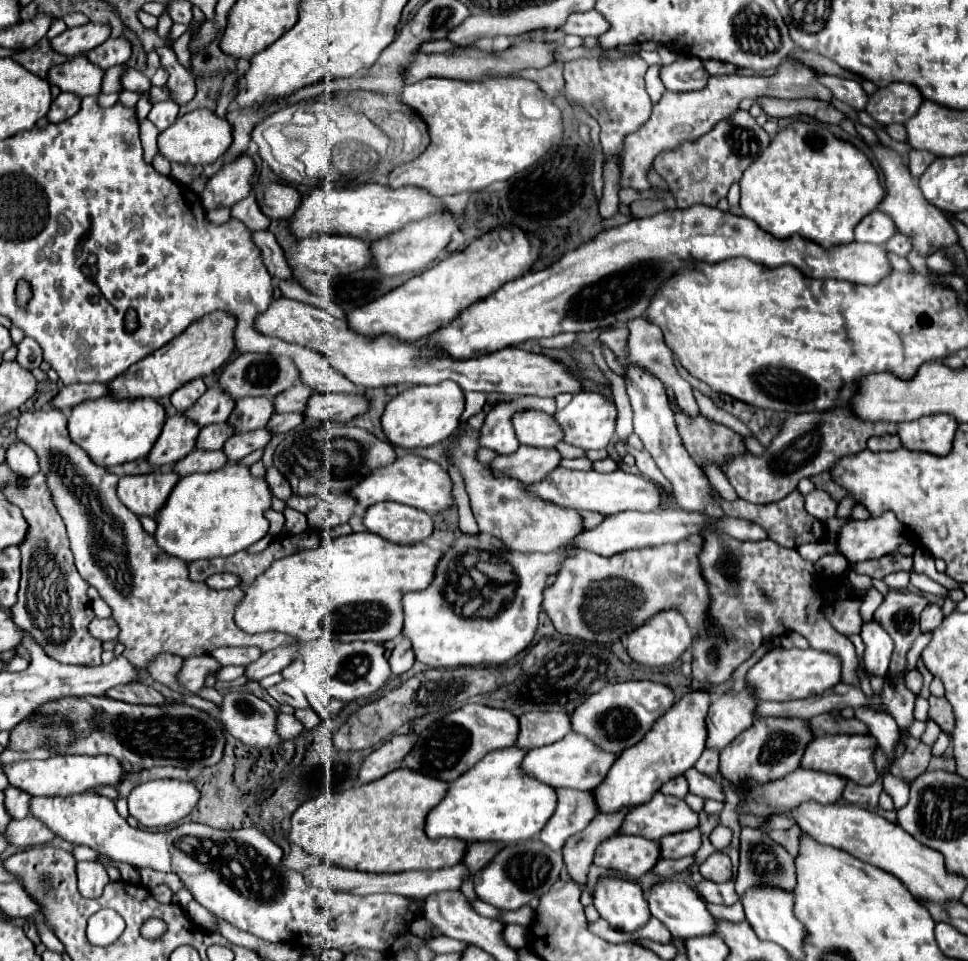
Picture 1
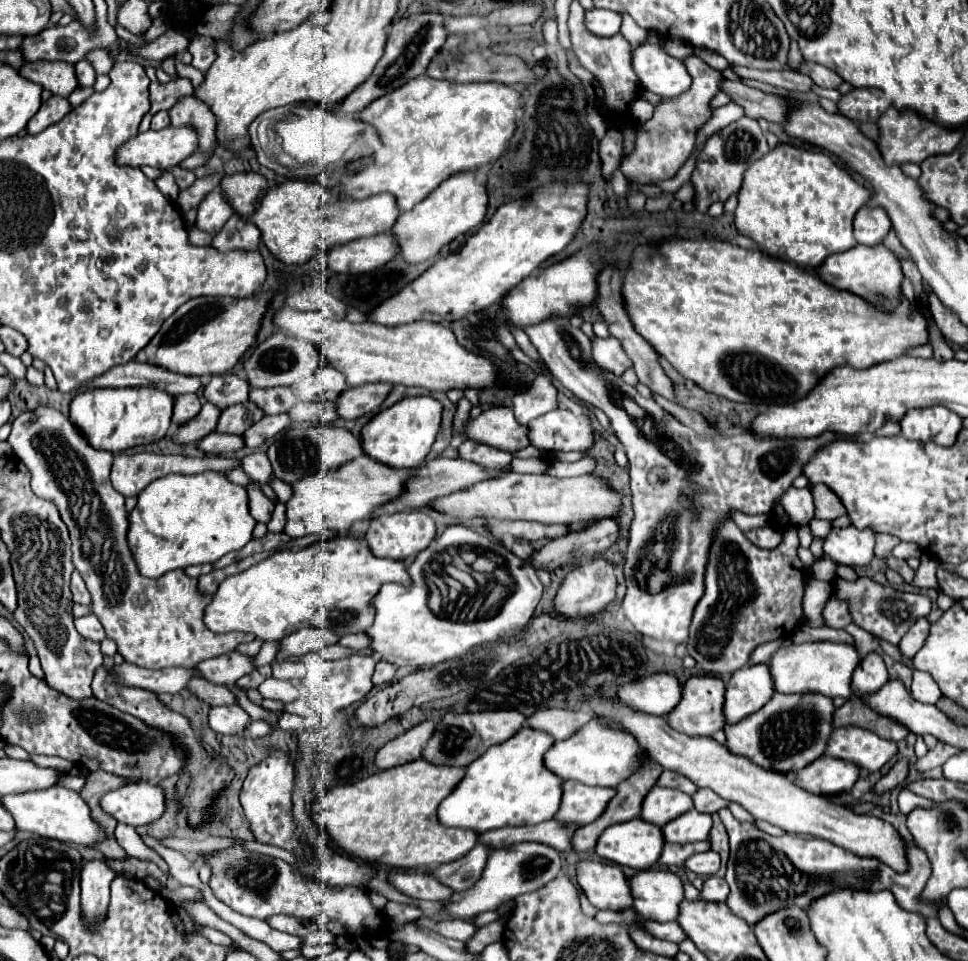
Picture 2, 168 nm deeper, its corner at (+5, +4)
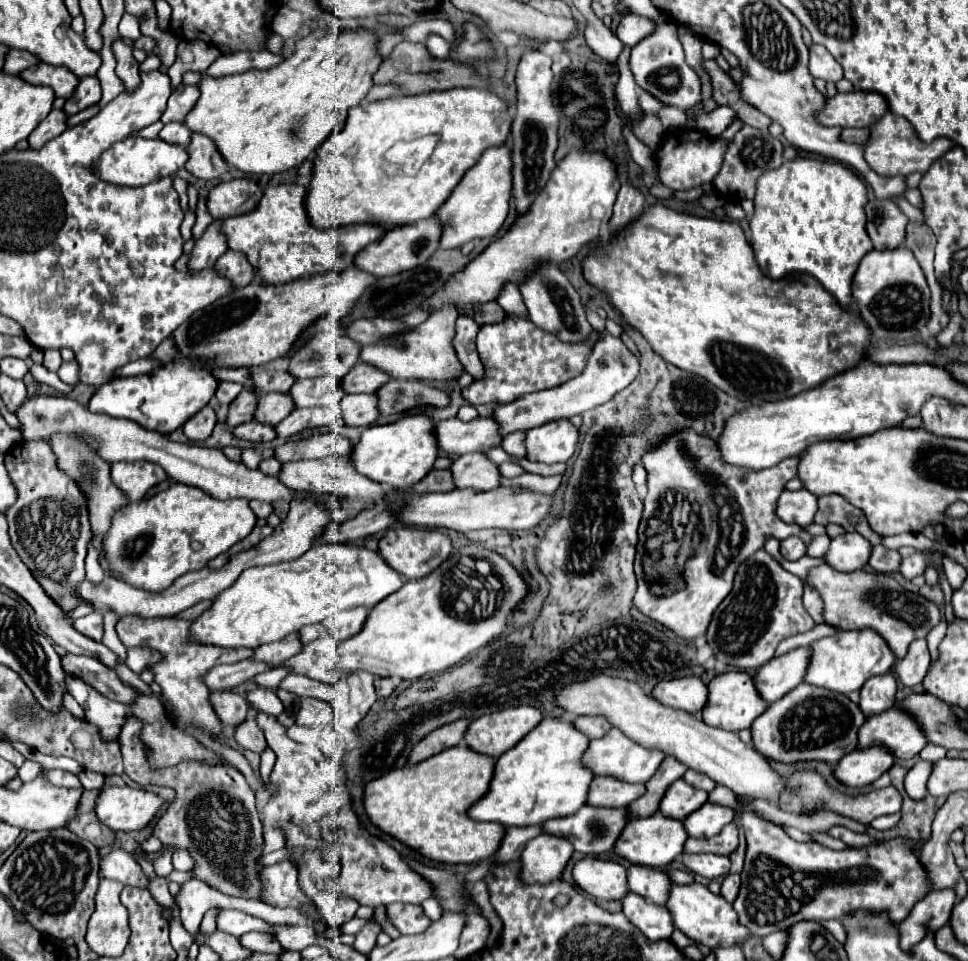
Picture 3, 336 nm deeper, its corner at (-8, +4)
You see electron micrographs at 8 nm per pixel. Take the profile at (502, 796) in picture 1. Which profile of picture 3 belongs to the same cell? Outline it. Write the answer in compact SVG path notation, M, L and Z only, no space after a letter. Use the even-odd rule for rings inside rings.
M546 716L528 736L514 748L504 752L494 770L490 792L478 800L468 814L474 820L498 822L503 826L530 826L574 814L586 804L594 774L582 766L582 754L588 750L590 738L572 722Z

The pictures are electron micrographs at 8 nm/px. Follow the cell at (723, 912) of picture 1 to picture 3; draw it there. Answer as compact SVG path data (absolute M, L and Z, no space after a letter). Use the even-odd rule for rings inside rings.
M670 869L667 871L667 875L673 884L686 885L695 881L694 875L684 870Z

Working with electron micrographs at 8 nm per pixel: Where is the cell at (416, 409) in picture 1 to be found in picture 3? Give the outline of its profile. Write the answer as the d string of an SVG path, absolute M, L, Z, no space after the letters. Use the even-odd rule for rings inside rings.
M406 416L386 426L370 426L350 452L350 462L362 476L388 484L392 488L408 488L420 482L434 466L438 446L434 446L434 424L428 416Z

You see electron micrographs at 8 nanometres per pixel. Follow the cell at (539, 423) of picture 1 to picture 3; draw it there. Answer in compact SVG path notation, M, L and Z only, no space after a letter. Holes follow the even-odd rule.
M458 418L442 420L434 426L434 436L436 446L450 456L488 452L492 446L500 446L498 424L492 418L476 418L472 422Z

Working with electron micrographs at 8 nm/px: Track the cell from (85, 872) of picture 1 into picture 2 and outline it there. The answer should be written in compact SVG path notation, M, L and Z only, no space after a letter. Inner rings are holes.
M101 860L83 862L81 868L81 910L85 922L99 920L109 904L109 884L115 872Z

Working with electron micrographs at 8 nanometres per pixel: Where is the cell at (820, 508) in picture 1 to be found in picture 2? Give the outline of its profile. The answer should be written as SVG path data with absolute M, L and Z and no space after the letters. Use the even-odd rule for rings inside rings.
M789 488L781 498L779 502L783 504L785 512L793 518L793 524L797 526L803 526L803 524L809 524L813 514L815 514L815 508L813 508L813 496L811 496L811 490L809 488Z

